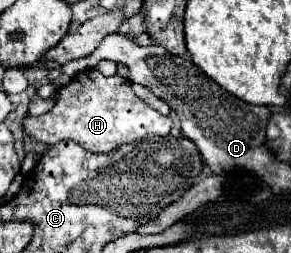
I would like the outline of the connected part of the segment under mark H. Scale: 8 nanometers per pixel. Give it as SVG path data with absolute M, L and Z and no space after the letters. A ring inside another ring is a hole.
M83 71L69 85L55 93L53 111L41 117L25 117L25 133L45 145L71 139L91 153L109 153L119 145L133 143L145 135L165 137L171 131L171 119L145 105L131 89L131 83L119 75L105 77L99 71Z

